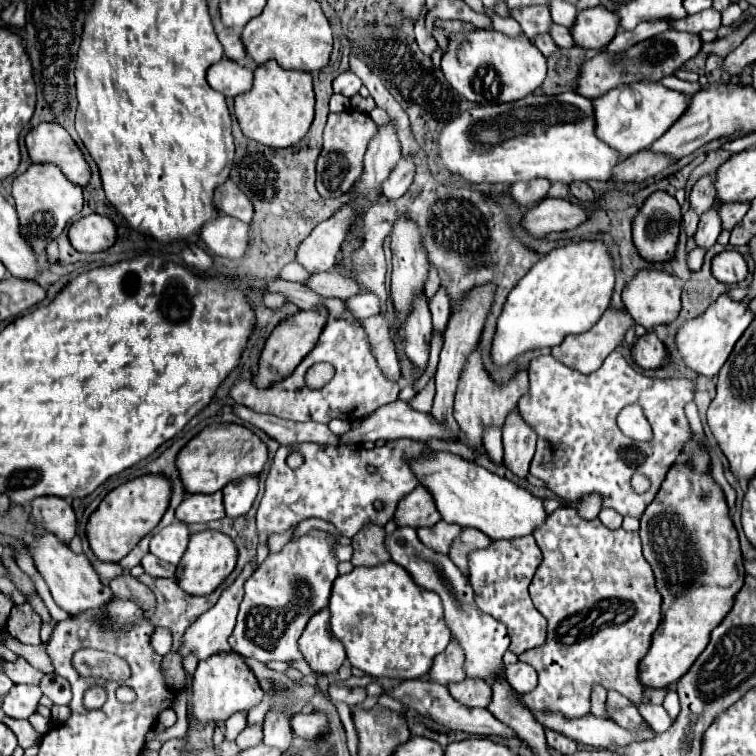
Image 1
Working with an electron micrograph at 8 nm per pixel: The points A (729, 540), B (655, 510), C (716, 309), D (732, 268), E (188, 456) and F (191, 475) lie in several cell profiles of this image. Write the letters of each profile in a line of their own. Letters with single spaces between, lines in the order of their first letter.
A B
C
D
E F

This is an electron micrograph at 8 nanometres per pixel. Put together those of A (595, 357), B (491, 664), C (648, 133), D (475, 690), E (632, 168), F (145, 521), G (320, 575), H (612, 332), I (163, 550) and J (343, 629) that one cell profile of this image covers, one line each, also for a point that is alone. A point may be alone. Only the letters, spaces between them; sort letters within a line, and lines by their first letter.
A H
B
C
D
E
F
G
I
J

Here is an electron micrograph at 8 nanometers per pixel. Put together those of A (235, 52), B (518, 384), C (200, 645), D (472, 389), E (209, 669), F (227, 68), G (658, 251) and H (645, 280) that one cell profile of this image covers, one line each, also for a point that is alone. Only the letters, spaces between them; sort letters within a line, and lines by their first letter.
A
B D
C
E
F
G
H

